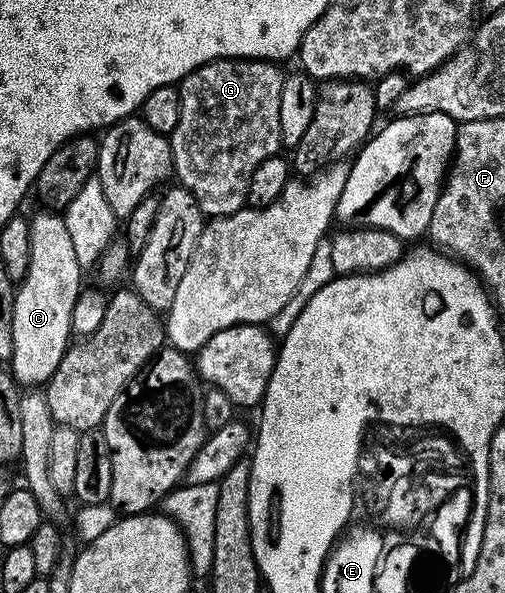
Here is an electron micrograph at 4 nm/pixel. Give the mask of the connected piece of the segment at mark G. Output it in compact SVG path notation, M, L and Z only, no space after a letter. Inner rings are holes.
M222 59L219 61L209 61L205 65L201 65L195 71L191 71L179 83L181 90L181 110L179 111L179 123L175 123L175 131L168 134L169 149L173 152L171 162L172 172L177 172L180 188L191 191L191 195L195 195L197 206L201 208L206 218L216 219L219 217L230 217L232 213L246 208L248 199L248 185L252 177L252 173L265 159L271 159L278 156L282 152L283 146L280 137L280 119L279 109L280 100L283 94L286 74L281 73L282 66L280 64L266 61L264 59Z

